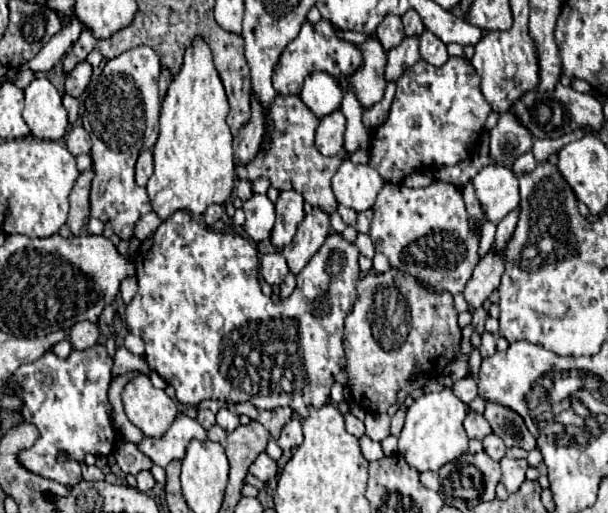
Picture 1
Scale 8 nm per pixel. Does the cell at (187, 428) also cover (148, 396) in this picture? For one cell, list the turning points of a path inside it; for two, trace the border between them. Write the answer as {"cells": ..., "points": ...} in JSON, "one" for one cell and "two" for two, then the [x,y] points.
{"cells":"two","points":[[145,437],[163,437],[163,434],[166,434],[166,431],[172,426],[172,423],[174,423],[176,417],[181,412]]}

